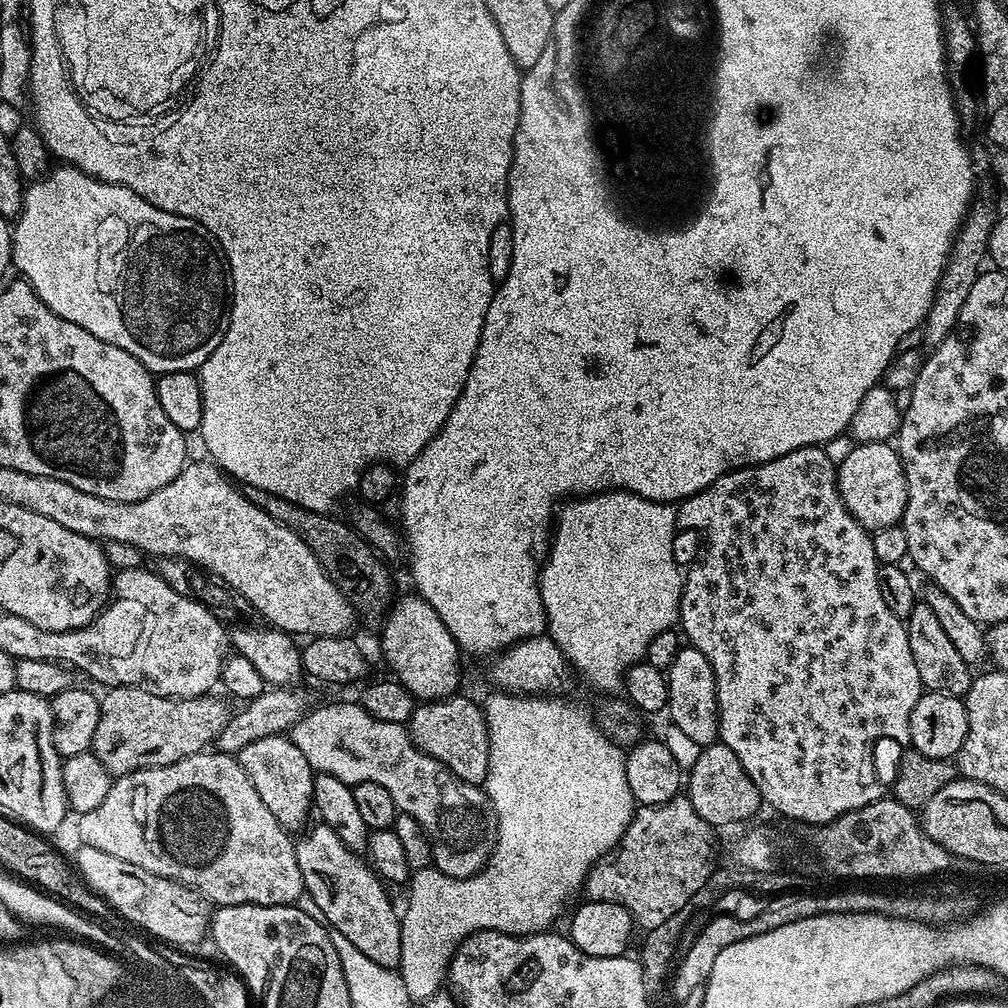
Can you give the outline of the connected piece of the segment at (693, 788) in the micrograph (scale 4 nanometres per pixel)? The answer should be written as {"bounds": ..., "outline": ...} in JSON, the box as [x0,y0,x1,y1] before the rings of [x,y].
{"bounds":[686,742,762,826],"outline":[[[717,742],[701,747],[697,752],[700,753],[692,769],[686,772],[686,795],[705,822],[713,826],[740,824],[762,808],[758,786],[754,786],[750,774],[742,770],[742,762],[738,762],[738,754],[734,754],[730,746]]]}

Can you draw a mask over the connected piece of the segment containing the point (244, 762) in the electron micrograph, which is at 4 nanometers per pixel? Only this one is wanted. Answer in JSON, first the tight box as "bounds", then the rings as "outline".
{"bounds":[238,734,314,833],"outline":[[[281,734],[250,742],[250,746],[239,752],[238,759],[242,770],[246,770],[246,778],[254,782],[254,790],[258,790],[262,802],[266,802],[266,807],[270,809],[270,814],[274,814],[274,818],[278,818],[278,822],[289,833],[299,833],[309,823],[308,811],[311,813],[314,808],[314,773],[302,750],[298,750],[298,746],[294,746],[287,735]]]}

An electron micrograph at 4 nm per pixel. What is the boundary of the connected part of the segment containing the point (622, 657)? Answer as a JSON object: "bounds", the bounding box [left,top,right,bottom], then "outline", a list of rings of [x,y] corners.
{"bounds":[538,490,685,692],"outline":[[[609,490],[580,499],[572,498],[559,509],[548,555],[545,556],[543,565],[538,573],[546,632],[547,635],[552,637],[552,641],[564,652],[569,665],[575,671],[577,668],[594,687],[601,688],[604,692],[612,692],[615,688],[619,689],[623,685],[624,675],[627,674],[628,669],[633,668],[635,664],[641,663],[647,657],[650,642],[654,642],[654,638],[658,638],[658,634],[677,627],[680,618],[680,595],[684,589],[685,573],[682,571],[682,568],[680,572],[680,564],[676,561],[676,552],[672,549],[672,539],[675,538],[676,531],[678,531],[676,508],[672,504],[663,504],[657,500],[647,500],[641,496],[635,496],[632,492]]]}

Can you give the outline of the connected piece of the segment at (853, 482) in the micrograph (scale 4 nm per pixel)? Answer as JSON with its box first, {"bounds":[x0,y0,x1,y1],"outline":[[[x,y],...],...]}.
{"bounds":[836,443,908,533],"outline":[[[891,443],[887,444],[856,444],[844,456],[844,461],[839,461],[836,469],[836,485],[840,491],[842,502],[846,510],[869,533],[881,532],[884,528],[895,528],[903,521],[906,502],[908,501],[908,487],[906,474],[900,461],[899,451]]]}

